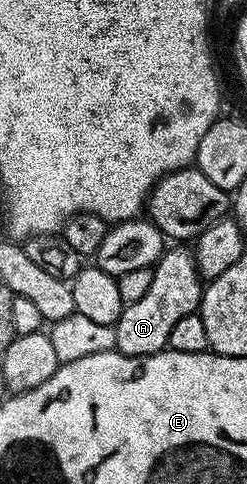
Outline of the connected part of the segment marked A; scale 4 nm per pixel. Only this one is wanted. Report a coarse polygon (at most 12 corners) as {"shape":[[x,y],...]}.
{"shape":[[166,248],[147,295],[126,305],[116,352],[166,348],[175,323],[201,307],[188,248]]}

